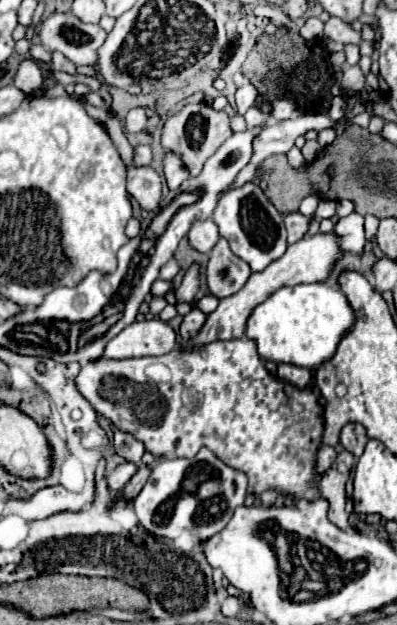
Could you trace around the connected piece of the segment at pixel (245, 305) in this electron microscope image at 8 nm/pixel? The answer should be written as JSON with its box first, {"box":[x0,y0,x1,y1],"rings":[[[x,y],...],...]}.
{"box":[180,233,340,349],"rings":[[[318,233],[312,237],[304,237],[292,245],[288,245],[286,253],[272,261],[264,271],[260,273],[252,273],[252,277],[248,279],[248,283],[234,295],[220,299],[220,305],[216,311],[212,311],[206,319],[206,323],[202,325],[202,329],[198,331],[198,335],[194,335],[192,339],[188,339],[186,343],[180,345],[180,349],[188,349],[188,347],[204,347],[208,343],[214,343],[218,339],[240,339],[246,331],[246,321],[252,313],[252,309],[268,299],[276,289],[284,287],[284,285],[300,285],[300,283],[316,283],[316,281],[326,281],[332,269],[332,263],[340,257],[340,247],[338,247],[338,239],[334,233]]]}

